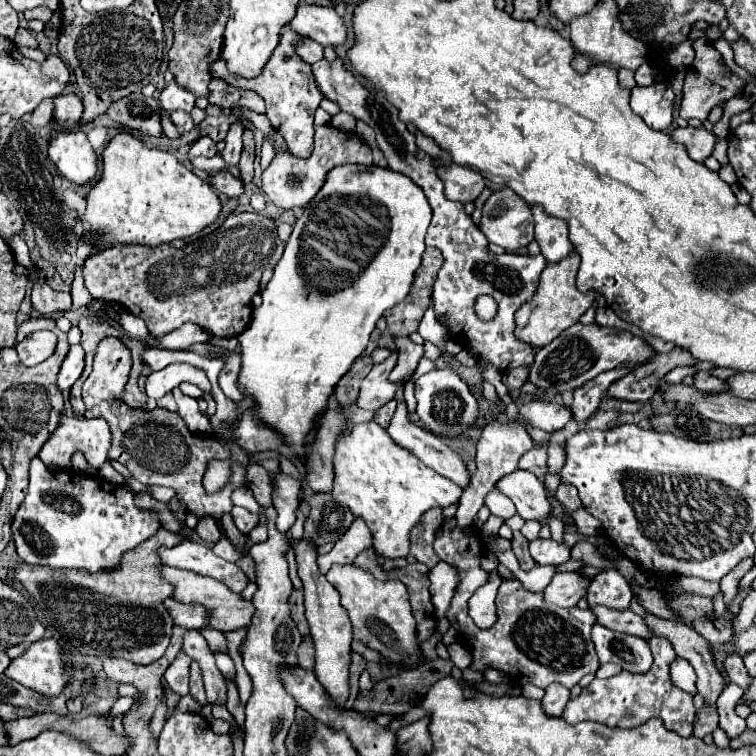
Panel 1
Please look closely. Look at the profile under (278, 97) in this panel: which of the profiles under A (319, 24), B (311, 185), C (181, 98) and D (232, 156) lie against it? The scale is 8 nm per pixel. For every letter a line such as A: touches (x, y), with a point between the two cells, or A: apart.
A: touches (293, 30)
B: touches (312, 150)
C: apart
D: apart

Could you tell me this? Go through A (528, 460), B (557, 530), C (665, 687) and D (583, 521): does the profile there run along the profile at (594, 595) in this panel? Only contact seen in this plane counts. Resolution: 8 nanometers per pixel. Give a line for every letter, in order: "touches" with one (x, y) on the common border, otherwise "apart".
A: apart
B: apart
C: apart
D: apart

